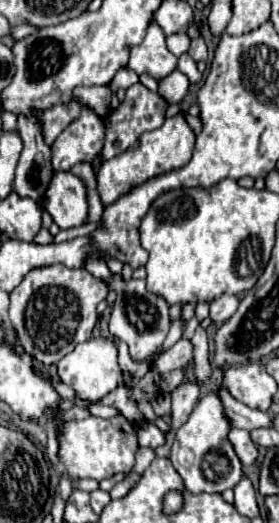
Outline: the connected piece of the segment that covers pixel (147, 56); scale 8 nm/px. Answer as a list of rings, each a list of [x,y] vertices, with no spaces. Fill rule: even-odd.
[[[155,22],[149,24],[143,42],[131,48],[131,58],[127,66],[137,74],[145,72],[157,80],[165,78],[177,68],[177,56],[167,50],[165,34]]]

